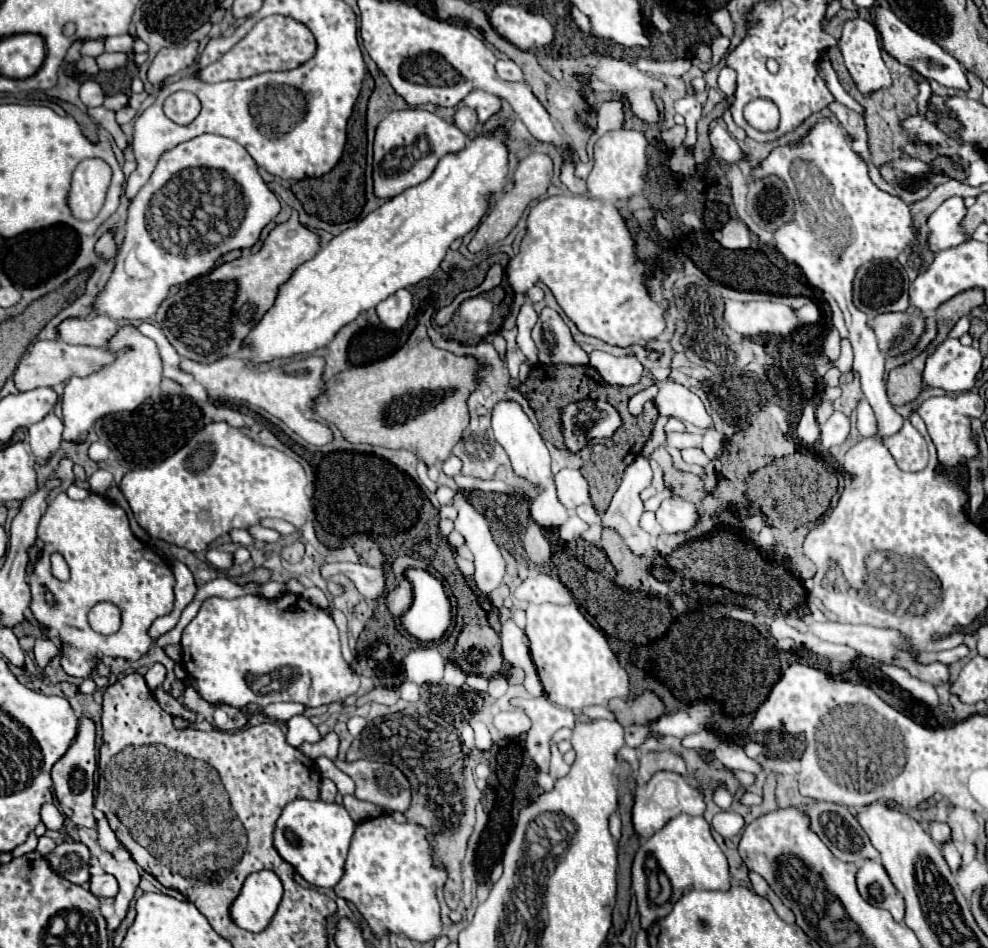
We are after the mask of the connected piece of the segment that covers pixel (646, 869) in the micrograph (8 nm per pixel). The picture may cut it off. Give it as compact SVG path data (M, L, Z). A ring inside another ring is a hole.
M677 815L653 837L643 839L633 861L633 891L641 927L647 931L651 925L667 917L673 905L691 889L719 889L731 887L727 857L715 843L709 823L703 817Z

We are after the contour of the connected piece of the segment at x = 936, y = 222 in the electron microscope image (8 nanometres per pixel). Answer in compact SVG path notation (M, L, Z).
M951 197L943 201L927 219L929 233L925 239L925 249L931 253L939 253L949 247L967 243L969 237L961 229L965 213L967 207L963 203L963 197Z

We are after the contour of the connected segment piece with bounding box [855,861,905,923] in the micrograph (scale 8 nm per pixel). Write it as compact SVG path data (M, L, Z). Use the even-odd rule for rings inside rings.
M863 861L855 875L857 889L861 897L881 909L887 909L897 923L903 921L905 915L905 901L893 887L889 875L881 867L879 861Z

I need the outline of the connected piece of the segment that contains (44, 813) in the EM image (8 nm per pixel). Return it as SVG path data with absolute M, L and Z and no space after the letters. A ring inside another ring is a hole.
M45 803L41 807L41 821L47 825L47 829L59 831L61 825L63 825L63 815L61 815L61 811L53 803Z

